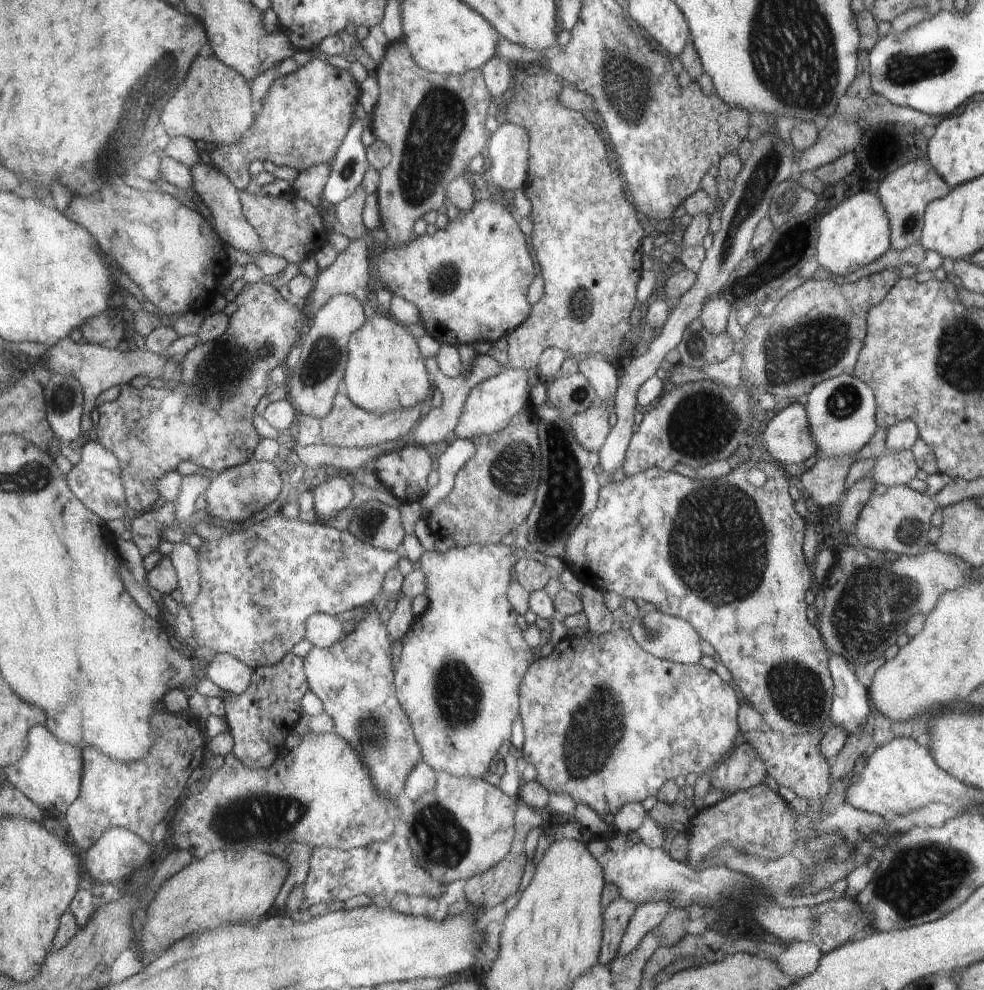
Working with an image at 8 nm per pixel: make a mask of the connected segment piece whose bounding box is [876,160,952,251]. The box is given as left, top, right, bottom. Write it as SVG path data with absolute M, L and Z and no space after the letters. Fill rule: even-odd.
M924 160L910 162L891 172L880 182L876 195L883 204L892 228L892 248L904 251L911 244L920 242L924 230L925 210L933 200L944 198L952 190L937 170Z

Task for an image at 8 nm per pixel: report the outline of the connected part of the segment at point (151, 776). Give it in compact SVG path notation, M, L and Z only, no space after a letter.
M162 712L154 716L154 734L158 740L158 744L154 744L154 752L150 752L146 760L126 766L126 770L132 770L130 774L124 772L122 764L116 764L94 748L86 748L82 752L84 766L80 796L66 810L72 842L82 850L88 850L108 828L132 831L149 845L154 844L154 828L167 818L170 806L174 806L180 798L190 774L203 770L206 736L202 722L192 712L178 716Z

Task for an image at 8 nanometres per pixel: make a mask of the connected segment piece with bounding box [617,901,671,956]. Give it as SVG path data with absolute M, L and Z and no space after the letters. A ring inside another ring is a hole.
M664 901L639 904L620 940L617 956L626 956L633 951L643 937L663 921L670 907Z

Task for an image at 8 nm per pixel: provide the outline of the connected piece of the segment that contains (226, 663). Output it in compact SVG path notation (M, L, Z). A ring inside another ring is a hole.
M228 653L212 654L212 657L207 672L210 682L228 693L244 694L250 686L253 669Z

